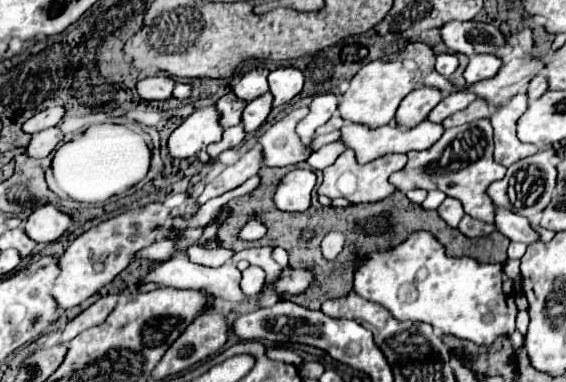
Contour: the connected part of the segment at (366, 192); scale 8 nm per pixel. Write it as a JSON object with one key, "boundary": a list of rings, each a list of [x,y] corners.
{"boundary":[[[347,148],[331,166],[323,170],[323,184],[319,186],[319,194],[325,194],[329,198],[347,198],[351,204],[359,202],[377,202],[381,198],[387,198],[395,192],[393,184],[389,182],[389,176],[395,170],[401,170],[405,166],[407,156],[405,154],[385,154],[369,164],[359,164],[353,156],[353,152]]]}

